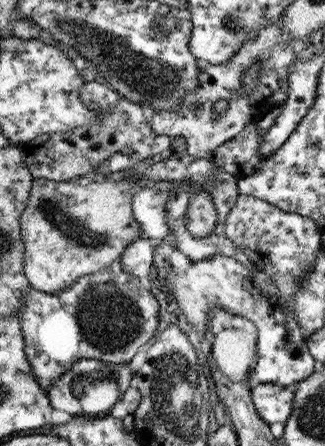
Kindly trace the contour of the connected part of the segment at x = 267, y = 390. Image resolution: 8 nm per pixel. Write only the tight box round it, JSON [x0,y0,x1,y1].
[252,384,295,425]

